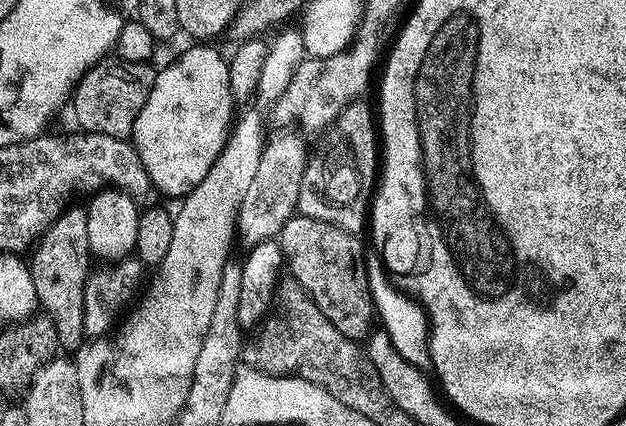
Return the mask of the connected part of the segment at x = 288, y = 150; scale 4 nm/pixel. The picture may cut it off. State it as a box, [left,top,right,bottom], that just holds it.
[236,129,310,249]

